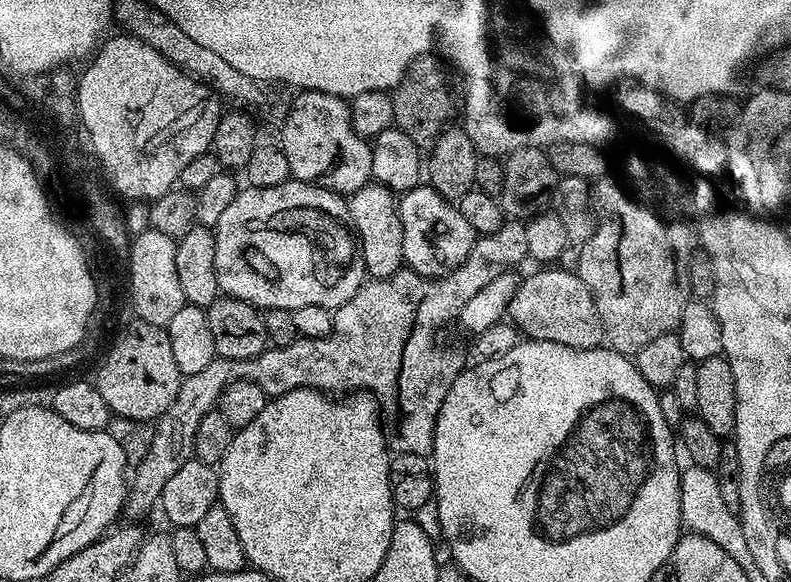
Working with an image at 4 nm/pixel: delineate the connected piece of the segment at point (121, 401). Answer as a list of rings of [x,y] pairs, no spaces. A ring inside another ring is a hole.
[[[135,323],[117,338],[100,373],[94,376],[94,383],[102,398],[106,398],[108,409],[117,417],[155,422],[174,402],[182,377],[178,362],[174,362],[174,350],[170,347],[167,328]]]

